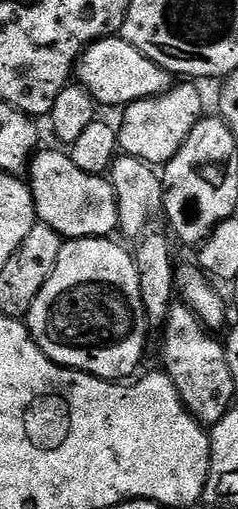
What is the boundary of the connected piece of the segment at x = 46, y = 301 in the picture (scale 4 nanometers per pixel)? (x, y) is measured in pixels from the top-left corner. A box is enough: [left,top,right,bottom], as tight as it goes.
[24,238,148,382]

